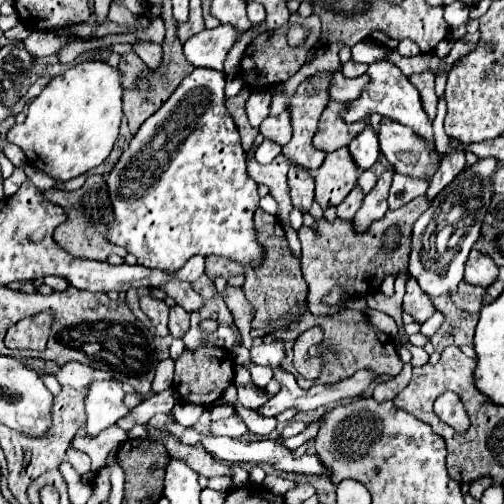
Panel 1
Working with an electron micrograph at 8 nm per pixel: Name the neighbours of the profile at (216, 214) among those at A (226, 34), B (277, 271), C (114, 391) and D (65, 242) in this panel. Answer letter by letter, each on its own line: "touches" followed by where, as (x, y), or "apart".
A: touches (209, 67)
B: touches (257, 241)
C: apart
D: touches (113, 220)

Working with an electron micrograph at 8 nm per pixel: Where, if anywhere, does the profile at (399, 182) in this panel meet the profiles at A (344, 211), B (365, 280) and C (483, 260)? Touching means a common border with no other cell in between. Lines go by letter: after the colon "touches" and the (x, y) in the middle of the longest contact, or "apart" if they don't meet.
A: apart
B: touches (407, 202)
C: apart

